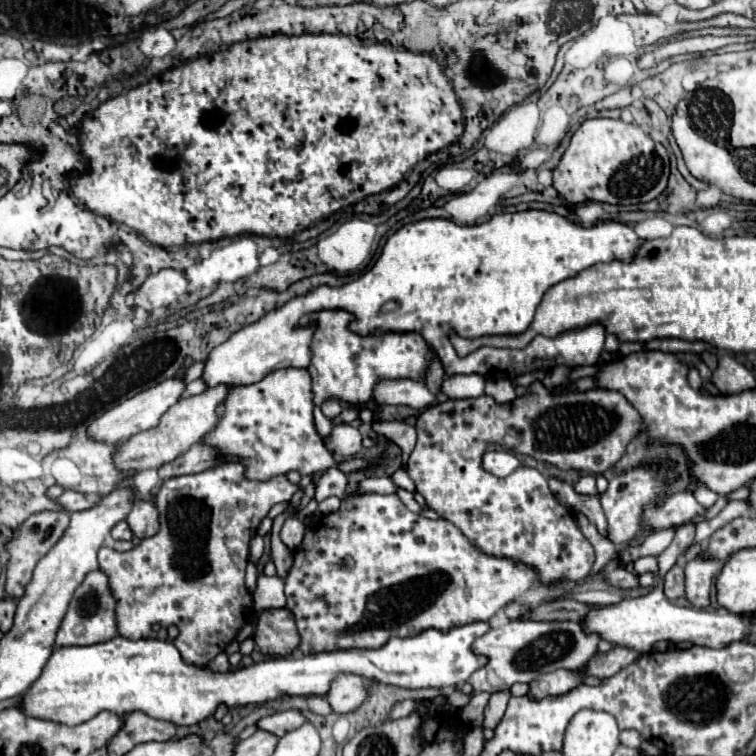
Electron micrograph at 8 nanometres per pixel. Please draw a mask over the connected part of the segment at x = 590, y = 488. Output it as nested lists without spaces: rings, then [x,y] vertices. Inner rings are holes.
[[[584,474],[578,482],[576,482],[576,492],[578,494],[588,494],[588,496],[596,496],[598,490],[596,490],[596,476],[594,474]]]

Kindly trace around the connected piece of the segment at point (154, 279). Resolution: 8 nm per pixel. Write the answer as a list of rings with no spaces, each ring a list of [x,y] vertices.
[[[160,270],[158,274],[150,276],[136,292],[134,304],[138,308],[146,308],[148,312],[170,306],[188,296],[188,278],[184,272],[178,270]]]

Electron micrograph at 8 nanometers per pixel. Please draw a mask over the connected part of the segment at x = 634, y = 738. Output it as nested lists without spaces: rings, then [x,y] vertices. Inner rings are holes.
[[[624,730],[624,732],[620,734],[620,744],[624,744],[624,746],[638,748],[640,742],[642,742],[642,738],[640,738],[640,734],[634,732],[634,730]]]

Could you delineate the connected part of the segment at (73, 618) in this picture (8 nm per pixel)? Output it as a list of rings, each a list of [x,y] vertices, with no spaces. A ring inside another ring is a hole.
[[[100,570],[90,572],[84,578],[84,582],[76,588],[76,594],[70,602],[70,608],[68,608],[68,612],[60,624],[60,630],[56,636],[56,646],[90,646],[90,644],[98,644],[98,642],[106,642],[106,640],[114,638],[118,634],[116,618],[114,618],[114,606],[116,606],[116,602],[110,594],[106,574]],[[76,624],[86,624],[84,634],[80,634],[80,636],[74,634]]]

